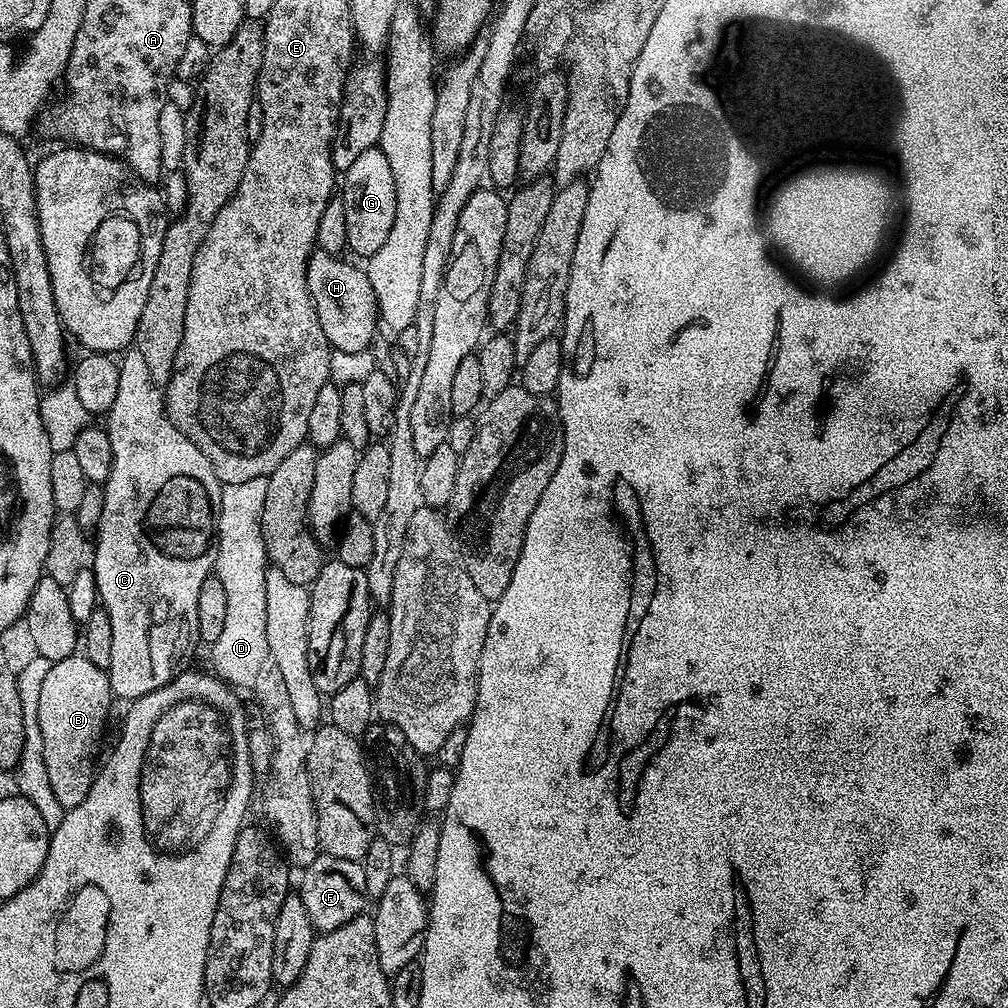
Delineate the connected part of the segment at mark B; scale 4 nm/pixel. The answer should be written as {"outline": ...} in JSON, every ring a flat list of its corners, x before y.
{"outline":[[82,654,53,662,50,674,46,674,46,679,42,681,42,690,38,694,38,722,42,729,42,747,46,753,46,774,50,774,50,786,54,786,54,794,66,810,78,806,78,802,82,802,82,798,90,794,94,779,92,759,100,748,100,739,104,736,112,703,114,697,107,671,94,666,94,662,90,662]]}

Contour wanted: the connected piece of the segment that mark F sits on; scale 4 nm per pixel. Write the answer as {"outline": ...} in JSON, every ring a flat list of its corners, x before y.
{"outline":[[320,854,303,869,302,874,304,877,300,880,298,895,302,898,302,906,306,906,306,914,317,933,338,930,365,911,364,900,366,901,368,891,361,861]]}

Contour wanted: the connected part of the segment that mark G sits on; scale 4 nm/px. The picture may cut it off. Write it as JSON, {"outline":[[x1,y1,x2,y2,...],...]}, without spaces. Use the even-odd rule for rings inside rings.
{"outline":[[379,147,366,150,350,162,350,166,342,173,342,199,346,206,346,242,348,243,347,251,353,252,356,256,367,258,373,256,382,245,380,240,386,240,390,234,390,226,394,226,394,174,390,174,390,162,380,152]]}

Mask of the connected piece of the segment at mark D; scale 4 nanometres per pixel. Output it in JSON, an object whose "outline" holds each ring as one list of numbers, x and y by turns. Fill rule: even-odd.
{"outline":[[259,476,258,478,250,478,250,482,238,482,237,484,225,484,219,490,220,492,220,504,218,500,218,511,214,516,214,574,222,582,222,587,226,589,226,627,222,629,222,635,218,637,218,642,211,645,210,652,212,652,212,664,215,675,219,679,227,682,229,685,237,686,236,684,246,684,246,686,252,686,255,682,255,678,258,675,264,663,270,660,268,654,268,643,266,642,266,574,270,570,268,562,268,556,264,550,264,535,262,534,262,502,266,502,266,486,268,485,265,477]]}

